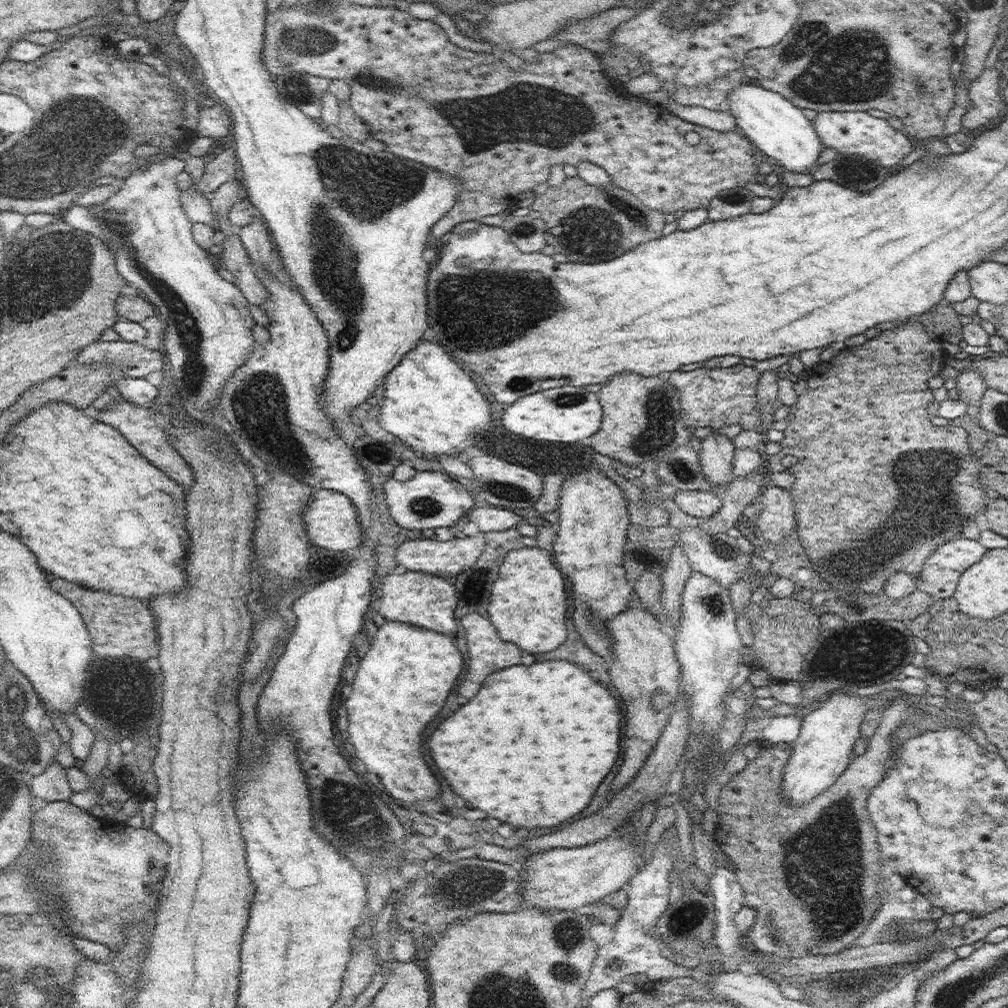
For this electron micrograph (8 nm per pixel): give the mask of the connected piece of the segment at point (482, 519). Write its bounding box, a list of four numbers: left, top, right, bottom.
[469,507,523,534]

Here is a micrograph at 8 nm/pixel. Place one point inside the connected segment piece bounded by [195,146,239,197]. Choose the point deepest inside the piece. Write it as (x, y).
(220, 167)

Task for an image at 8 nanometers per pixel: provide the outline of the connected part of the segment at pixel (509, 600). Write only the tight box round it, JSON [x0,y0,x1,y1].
[488,548,566,654]

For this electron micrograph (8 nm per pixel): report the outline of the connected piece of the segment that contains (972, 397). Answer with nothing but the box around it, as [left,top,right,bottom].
[957,369,987,423]

